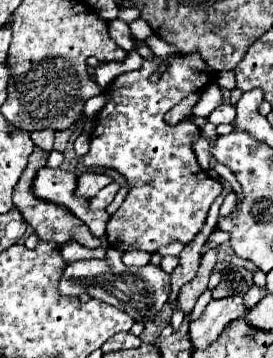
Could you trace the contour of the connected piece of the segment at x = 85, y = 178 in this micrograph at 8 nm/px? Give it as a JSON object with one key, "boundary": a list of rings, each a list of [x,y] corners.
{"boundary":[[[83,172],[79,176],[79,184],[77,184],[77,196],[87,196],[93,198],[101,188],[105,188],[107,184],[111,184],[111,176],[107,174],[99,174],[99,172]]]}

